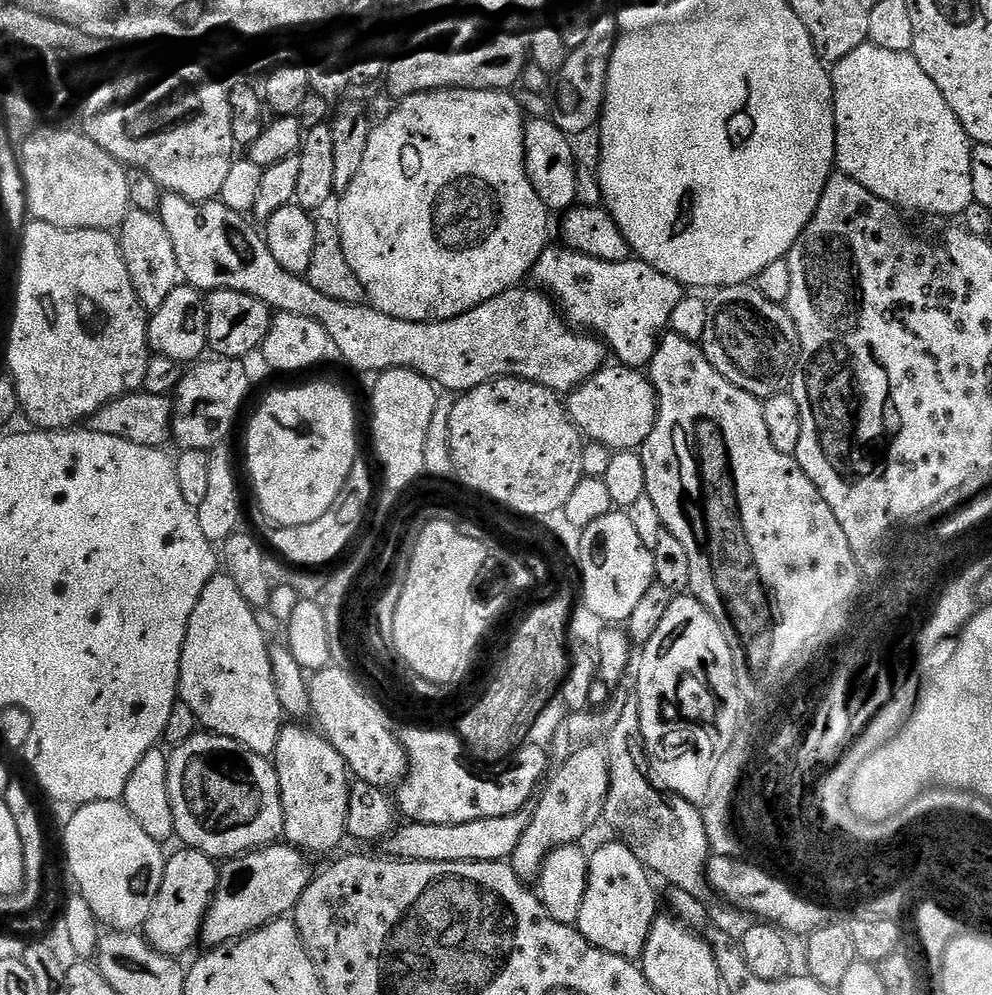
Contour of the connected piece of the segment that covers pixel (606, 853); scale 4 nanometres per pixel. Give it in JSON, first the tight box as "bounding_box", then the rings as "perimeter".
{"bounding_box":[574,843,658,961],"perimeter":[[[624,843],[604,844],[596,853],[591,853],[588,861],[588,885],[586,894],[582,898],[582,910],[578,910],[578,918],[574,925],[576,931],[598,948],[618,958],[639,961],[644,955],[646,938],[650,938],[652,923],[656,921],[658,909],[656,909],[656,888],[652,885],[653,877],[642,862],[634,856],[634,853]]]}

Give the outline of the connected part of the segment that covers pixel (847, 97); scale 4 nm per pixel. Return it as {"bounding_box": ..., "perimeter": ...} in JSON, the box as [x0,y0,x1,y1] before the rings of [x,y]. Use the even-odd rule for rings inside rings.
{"bounding_box":[830,42,974,217],"perimeter":[[[865,42],[858,46],[846,58],[842,58],[830,72],[832,78],[832,101],[834,102],[834,118],[836,119],[836,162],[835,167],[843,175],[849,176],[858,186],[866,186],[870,194],[874,194],[882,202],[893,204],[897,210],[908,212],[925,212],[928,216],[956,216],[963,217],[966,206],[974,203],[974,182],[970,178],[970,166],[972,165],[972,149],[974,142],[966,134],[962,122],[950,110],[950,102],[942,98],[942,90],[934,86],[934,78],[922,70],[922,66],[917,62],[911,52],[894,54],[892,50],[882,50],[878,46]]]}

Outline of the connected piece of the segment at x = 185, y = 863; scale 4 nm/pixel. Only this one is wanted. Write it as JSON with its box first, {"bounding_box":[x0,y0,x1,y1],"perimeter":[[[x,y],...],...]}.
{"bounding_box":[142,847,220,958],"perimeter":[[[181,847],[164,861],[162,886],[158,886],[158,898],[150,906],[150,918],[146,918],[142,935],[149,946],[161,956],[181,958],[192,947],[197,947],[202,922],[208,913],[210,902],[216,893],[220,877],[217,861],[193,848]]]}

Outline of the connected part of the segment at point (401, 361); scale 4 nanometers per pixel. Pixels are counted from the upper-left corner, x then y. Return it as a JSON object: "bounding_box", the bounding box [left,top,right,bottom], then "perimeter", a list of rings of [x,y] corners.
{"bounding_box":[158,194,605,394],"perimeter":[[[164,194],[160,197],[158,215],[162,222],[162,226],[166,228],[166,234],[170,236],[171,245],[174,246],[174,258],[178,262],[178,270],[180,271],[181,277],[183,277],[191,287],[204,294],[217,292],[223,288],[241,292],[242,294],[250,294],[254,298],[258,298],[258,302],[262,302],[266,307],[272,309],[273,313],[285,312],[286,314],[298,314],[302,318],[310,318],[311,320],[318,321],[326,330],[331,347],[335,349],[335,351],[337,348],[337,350],[340,351],[341,358],[356,372],[372,372],[371,374],[379,374],[382,372],[389,372],[391,368],[412,368],[415,372],[422,374],[427,380],[430,380],[433,384],[439,386],[443,391],[445,388],[448,392],[456,392],[455,394],[469,392],[470,389],[486,383],[487,380],[498,380],[501,376],[515,376],[518,380],[529,380],[535,384],[541,384],[543,388],[548,388],[557,394],[571,394],[575,392],[581,384],[585,384],[595,372],[598,372],[601,368],[605,367],[605,345],[601,343],[595,335],[585,334],[583,331],[570,326],[568,321],[565,320],[563,315],[558,311],[557,305],[553,303],[543,291],[537,290],[537,292],[535,292],[532,288],[524,288],[525,286],[508,288],[502,294],[498,294],[494,298],[482,302],[477,308],[470,310],[466,314],[455,316],[449,320],[427,320],[426,322],[419,324],[418,322],[403,320],[402,318],[394,318],[390,314],[382,314],[367,303],[347,304],[346,302],[334,302],[334,298],[326,298],[322,294],[318,294],[318,290],[314,290],[314,286],[310,286],[310,282],[303,275],[282,270],[282,266],[278,266],[278,262],[275,261],[274,256],[270,254],[268,244],[265,242],[263,235],[261,235],[257,229],[255,232],[255,230],[244,221],[247,219],[245,219],[243,215],[236,213],[234,210],[230,210],[225,204],[219,202],[194,204],[191,200],[186,200],[181,196]]]}

